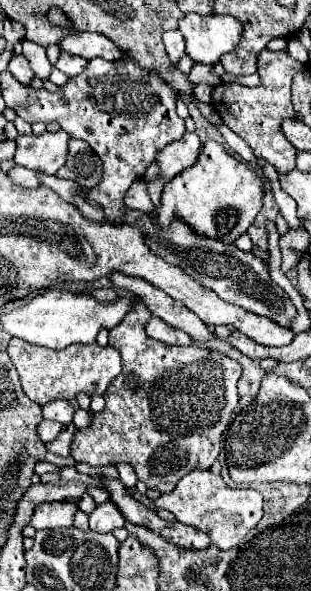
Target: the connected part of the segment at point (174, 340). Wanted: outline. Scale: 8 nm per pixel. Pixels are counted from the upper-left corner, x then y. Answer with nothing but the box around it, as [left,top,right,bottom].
[146,316,192,346]

